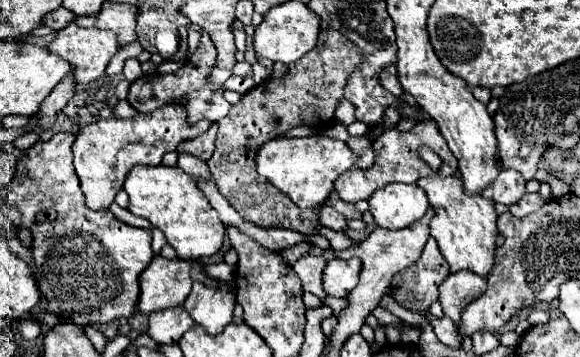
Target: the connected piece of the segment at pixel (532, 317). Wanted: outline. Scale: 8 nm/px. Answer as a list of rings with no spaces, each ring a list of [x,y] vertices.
[[[538,307],[538,309],[528,309],[526,321],[528,321],[530,325],[538,325],[538,323],[546,323],[546,321],[548,321],[548,313],[546,313],[546,311],[542,309],[542,307]]]

